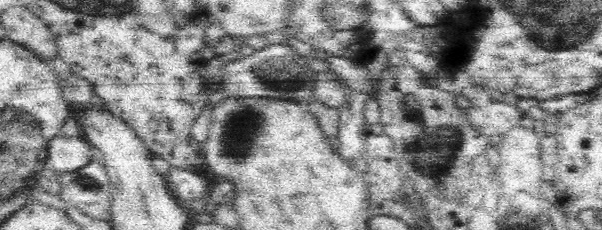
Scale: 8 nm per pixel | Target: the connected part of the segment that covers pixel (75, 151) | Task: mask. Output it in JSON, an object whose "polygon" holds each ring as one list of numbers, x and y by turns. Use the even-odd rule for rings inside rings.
{"polygon":[[72,130,48,142,47,164,51,164,55,170,72,171,95,159,96,154,92,148,77,134,73,134]]}

